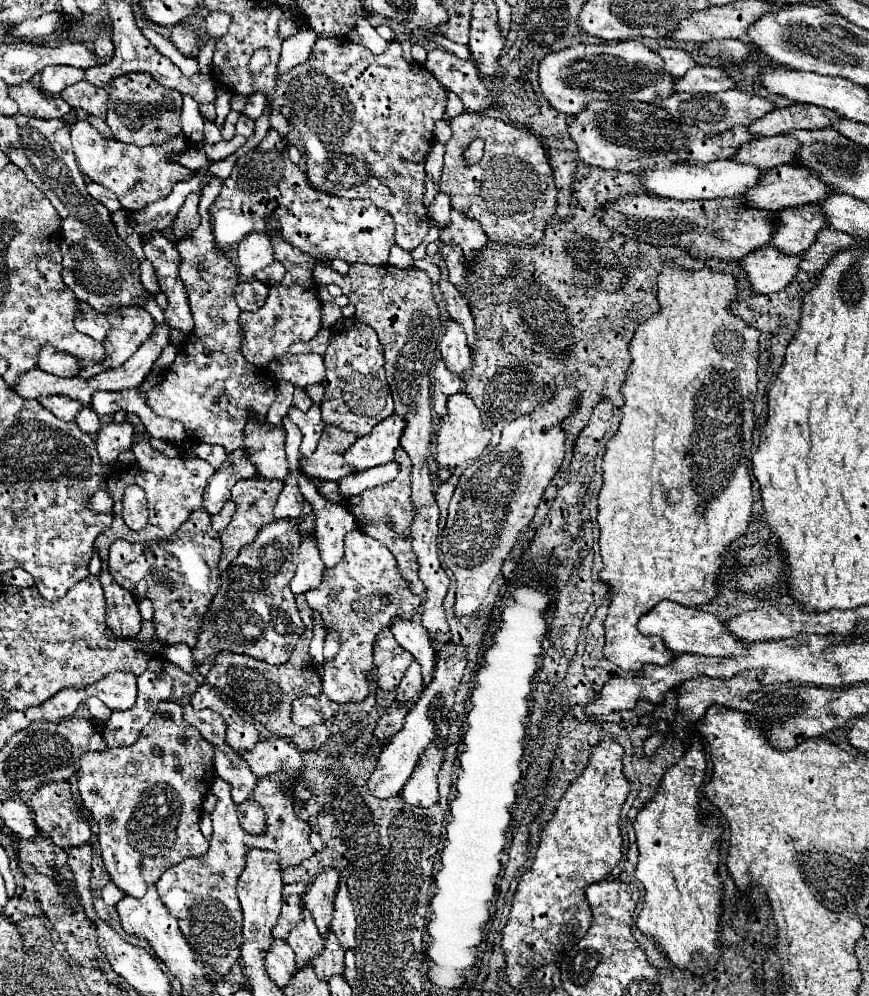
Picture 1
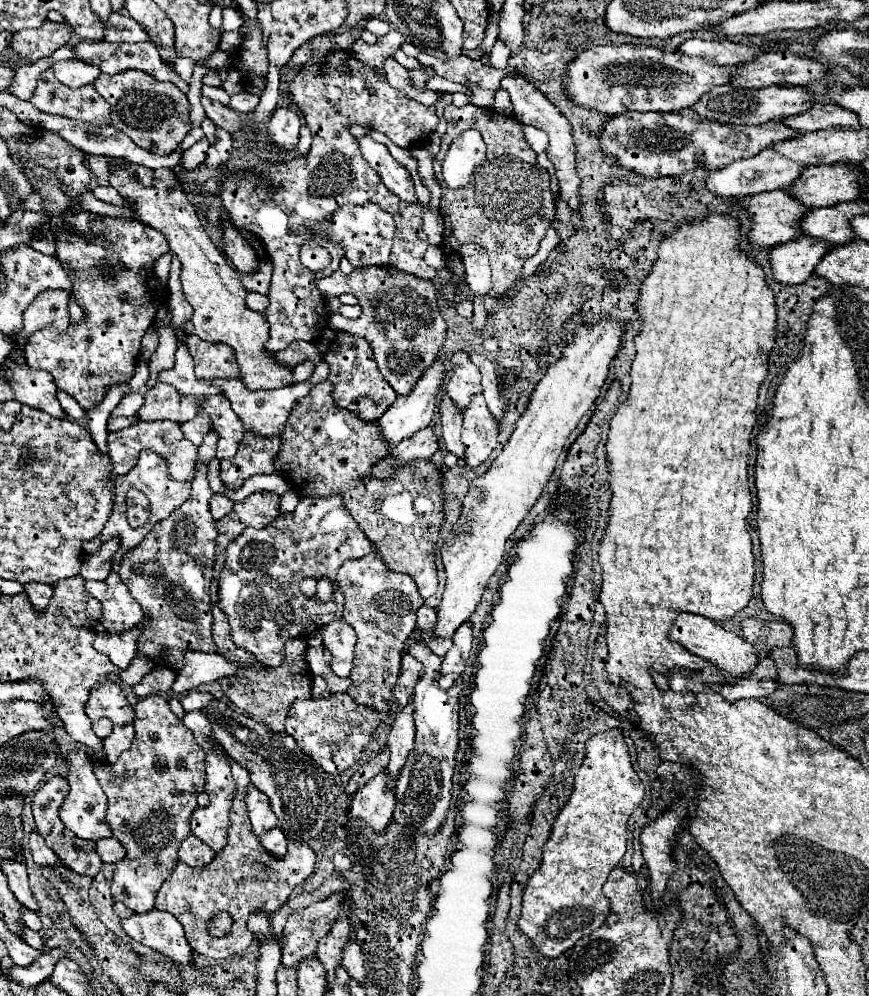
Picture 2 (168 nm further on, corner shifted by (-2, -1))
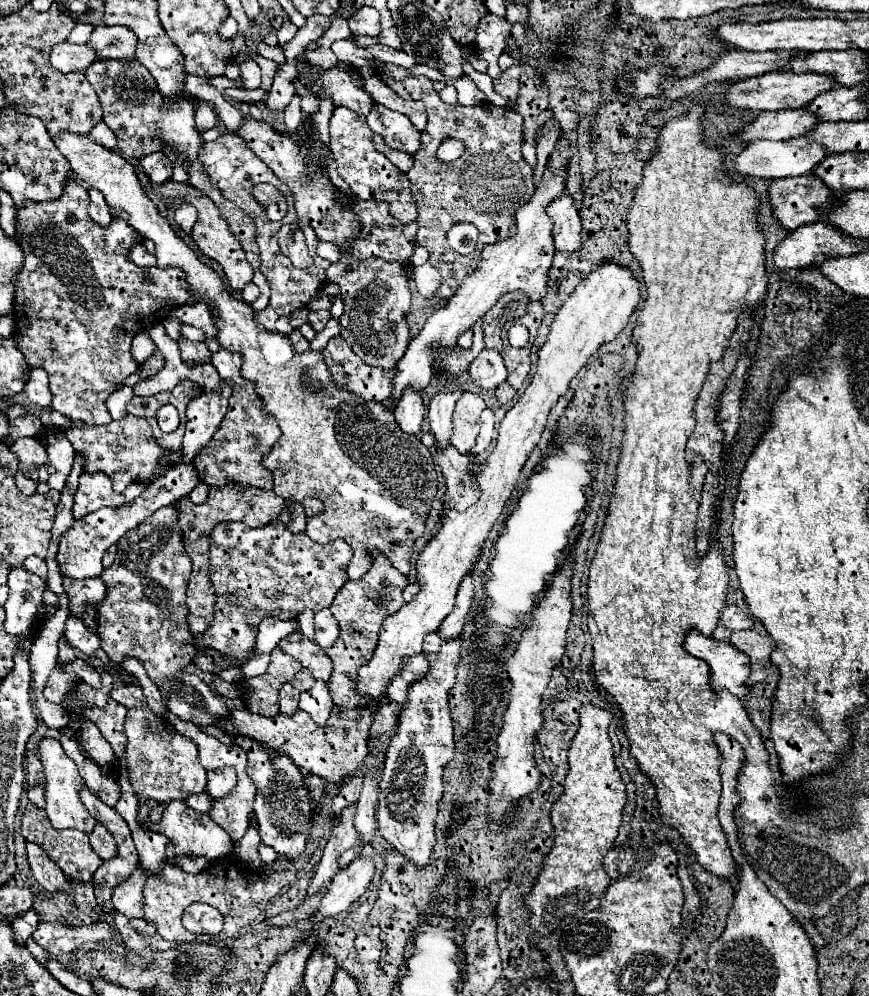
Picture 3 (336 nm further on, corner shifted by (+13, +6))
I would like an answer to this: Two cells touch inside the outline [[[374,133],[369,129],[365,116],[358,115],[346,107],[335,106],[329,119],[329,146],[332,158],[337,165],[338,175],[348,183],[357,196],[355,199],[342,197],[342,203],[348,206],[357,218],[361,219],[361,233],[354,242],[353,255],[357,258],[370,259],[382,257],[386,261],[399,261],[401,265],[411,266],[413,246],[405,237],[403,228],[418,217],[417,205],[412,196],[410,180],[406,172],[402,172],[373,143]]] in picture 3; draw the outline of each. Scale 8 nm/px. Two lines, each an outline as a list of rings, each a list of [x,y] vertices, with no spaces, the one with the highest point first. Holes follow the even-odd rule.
[[[335,106],[329,119],[329,146],[337,165],[338,175],[348,183],[357,199],[372,199],[389,206],[389,213],[405,226],[418,217],[417,205],[412,196],[410,180],[373,143],[374,133],[369,129],[365,116],[346,107]]]
[[[342,197],[342,203],[348,206],[357,218],[361,219],[361,233],[354,242],[353,255],[357,258],[370,259],[370,257],[382,257],[386,261],[399,261],[401,265],[411,266],[413,246],[405,237],[404,224],[392,217],[389,206],[384,202],[376,202],[372,199],[346,199]]]

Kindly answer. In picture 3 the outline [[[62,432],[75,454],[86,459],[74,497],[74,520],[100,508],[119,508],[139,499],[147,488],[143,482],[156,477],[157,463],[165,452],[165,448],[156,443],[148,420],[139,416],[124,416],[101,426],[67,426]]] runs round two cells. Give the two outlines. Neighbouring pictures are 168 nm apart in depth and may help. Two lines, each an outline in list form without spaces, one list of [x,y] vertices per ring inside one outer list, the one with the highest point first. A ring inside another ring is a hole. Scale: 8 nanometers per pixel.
[[[124,416],[123,419],[109,421],[107,425],[101,426],[67,426],[62,432],[66,440],[70,441],[75,454],[86,459],[83,471],[106,473],[118,493],[122,493],[131,483],[156,477],[157,463],[165,452],[165,448],[156,443],[148,420],[139,416]]]
[[[101,471],[84,472],[79,479],[72,509],[74,520],[100,508],[119,508],[139,499],[147,488],[147,484],[136,482],[128,485],[122,493],[118,493],[113,488],[112,480]]]

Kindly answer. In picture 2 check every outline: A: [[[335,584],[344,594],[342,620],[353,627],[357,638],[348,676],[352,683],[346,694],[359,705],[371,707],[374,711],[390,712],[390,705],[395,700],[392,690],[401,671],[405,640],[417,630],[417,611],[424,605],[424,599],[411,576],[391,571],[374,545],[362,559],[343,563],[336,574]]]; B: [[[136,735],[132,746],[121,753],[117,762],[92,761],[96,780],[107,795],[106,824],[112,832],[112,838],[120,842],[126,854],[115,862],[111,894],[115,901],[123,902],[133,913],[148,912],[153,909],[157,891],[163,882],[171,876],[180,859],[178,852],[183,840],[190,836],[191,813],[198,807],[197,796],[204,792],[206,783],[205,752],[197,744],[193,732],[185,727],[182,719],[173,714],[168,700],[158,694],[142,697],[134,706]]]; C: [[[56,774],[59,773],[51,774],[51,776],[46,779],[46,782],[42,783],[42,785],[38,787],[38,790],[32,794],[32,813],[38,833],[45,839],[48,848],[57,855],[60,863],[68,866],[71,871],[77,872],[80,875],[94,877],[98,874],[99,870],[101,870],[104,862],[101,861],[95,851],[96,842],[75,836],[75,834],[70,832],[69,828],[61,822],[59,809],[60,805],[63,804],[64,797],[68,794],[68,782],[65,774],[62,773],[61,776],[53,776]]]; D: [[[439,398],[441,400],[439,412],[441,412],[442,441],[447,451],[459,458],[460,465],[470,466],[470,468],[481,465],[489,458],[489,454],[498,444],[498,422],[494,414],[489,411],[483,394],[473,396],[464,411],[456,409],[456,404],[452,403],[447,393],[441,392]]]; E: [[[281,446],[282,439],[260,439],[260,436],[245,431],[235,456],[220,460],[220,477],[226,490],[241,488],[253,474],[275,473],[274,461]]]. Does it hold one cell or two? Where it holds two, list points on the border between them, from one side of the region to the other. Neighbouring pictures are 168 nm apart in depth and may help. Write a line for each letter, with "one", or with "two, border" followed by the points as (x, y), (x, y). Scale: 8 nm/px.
A: one
B: one
C: one
D: two, border (462, 411), (461, 434), (459, 438), (463, 446), (461, 459)
E: one

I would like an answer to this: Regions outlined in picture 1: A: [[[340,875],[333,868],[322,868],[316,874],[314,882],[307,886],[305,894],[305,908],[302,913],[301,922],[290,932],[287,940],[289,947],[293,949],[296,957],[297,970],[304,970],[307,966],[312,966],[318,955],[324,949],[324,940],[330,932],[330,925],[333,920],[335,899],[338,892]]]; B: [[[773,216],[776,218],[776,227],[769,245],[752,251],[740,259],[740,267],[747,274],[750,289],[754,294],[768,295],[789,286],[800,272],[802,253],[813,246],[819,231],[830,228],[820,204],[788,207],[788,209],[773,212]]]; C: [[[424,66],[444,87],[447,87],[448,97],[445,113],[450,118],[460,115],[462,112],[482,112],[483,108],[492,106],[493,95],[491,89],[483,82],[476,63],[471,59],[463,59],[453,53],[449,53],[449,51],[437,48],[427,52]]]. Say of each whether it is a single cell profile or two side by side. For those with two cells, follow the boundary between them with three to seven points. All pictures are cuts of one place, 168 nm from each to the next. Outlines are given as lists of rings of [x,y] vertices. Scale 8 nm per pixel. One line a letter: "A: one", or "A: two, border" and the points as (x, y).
A: two, border (305, 906), (314, 923), (323, 940)
B: two, border (769, 245), (776, 246), (782, 252), (788, 254), (801, 254)
C: two, border (448, 92), (454, 92), (460, 98), (465, 111)

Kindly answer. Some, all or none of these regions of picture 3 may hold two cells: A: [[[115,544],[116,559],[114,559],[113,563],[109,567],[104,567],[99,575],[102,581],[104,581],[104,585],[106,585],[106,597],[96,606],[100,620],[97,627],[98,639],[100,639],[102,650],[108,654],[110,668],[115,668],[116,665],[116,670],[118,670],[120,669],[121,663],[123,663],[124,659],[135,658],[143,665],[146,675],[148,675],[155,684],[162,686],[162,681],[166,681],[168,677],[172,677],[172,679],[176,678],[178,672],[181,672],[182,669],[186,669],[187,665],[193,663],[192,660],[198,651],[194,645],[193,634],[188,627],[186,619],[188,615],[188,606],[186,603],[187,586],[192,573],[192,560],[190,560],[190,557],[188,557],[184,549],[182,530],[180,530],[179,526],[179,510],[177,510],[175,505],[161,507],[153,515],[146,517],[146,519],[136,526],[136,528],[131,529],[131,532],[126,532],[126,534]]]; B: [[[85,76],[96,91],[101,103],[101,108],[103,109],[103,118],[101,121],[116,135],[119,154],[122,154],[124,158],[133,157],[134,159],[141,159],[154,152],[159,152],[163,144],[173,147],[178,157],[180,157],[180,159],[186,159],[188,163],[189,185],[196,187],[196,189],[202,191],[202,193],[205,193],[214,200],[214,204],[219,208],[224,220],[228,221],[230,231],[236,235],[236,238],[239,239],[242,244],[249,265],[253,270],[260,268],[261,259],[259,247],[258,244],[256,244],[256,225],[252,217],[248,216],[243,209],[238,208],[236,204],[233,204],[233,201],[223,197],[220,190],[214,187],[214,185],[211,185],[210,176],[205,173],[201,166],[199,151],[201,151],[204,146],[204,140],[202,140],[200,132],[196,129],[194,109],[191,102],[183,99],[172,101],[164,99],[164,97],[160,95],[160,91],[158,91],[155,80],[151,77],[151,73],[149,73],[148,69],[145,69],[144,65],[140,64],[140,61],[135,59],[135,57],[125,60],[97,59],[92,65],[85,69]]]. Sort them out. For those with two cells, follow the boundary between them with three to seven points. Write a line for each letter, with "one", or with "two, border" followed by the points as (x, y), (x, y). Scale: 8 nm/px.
A: one
B: one

